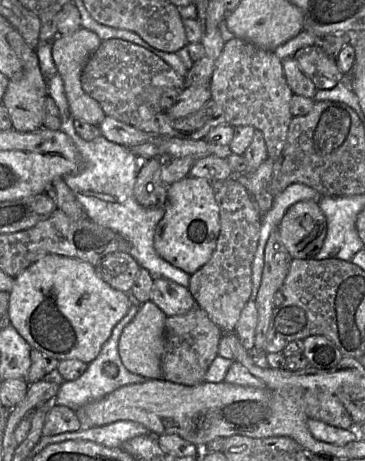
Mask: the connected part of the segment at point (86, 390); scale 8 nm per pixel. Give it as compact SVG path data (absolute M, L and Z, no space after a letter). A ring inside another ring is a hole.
M131 305L127 314L114 326L110 337L102 346L99 355L95 360L88 364L88 367L82 376L73 381L63 382L58 390L57 395L55 396L55 401L51 402L53 403L53 406L66 406L76 412L82 406L99 400L122 386L130 384L141 384L147 381L147 378L129 372L123 365L118 353L118 342L122 331L124 327L134 318L139 310L139 307L140 306L137 305ZM106 363L113 363L118 368L118 373L115 377L108 377L104 373L104 365Z

